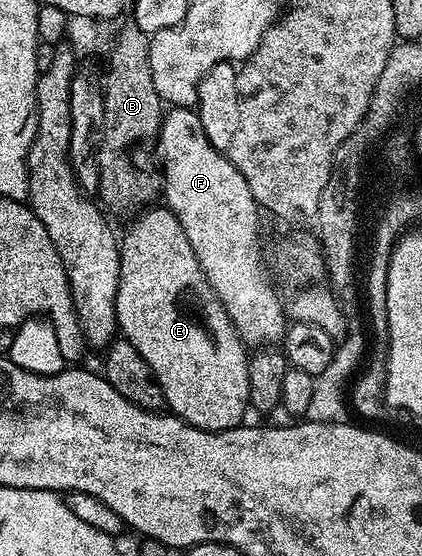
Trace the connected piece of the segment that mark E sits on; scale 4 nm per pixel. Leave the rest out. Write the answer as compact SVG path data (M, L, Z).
M156 208L144 211L141 217L129 230L129 234L123 239L119 250L119 287L117 288L117 300L115 301L115 321L122 337L137 352L141 352L141 360L149 364L153 376L163 393L163 400L166 409L181 421L186 422L188 426L195 426L199 430L233 430L244 421L243 413L248 413L249 403L249 361L248 347L244 346L243 341L235 330L235 323L225 312L219 295L215 293L214 288L207 280L207 275L203 273L203 267L199 264L199 257L195 254L195 249L191 247L191 241L187 239L187 233L181 228L177 216L166 208Z

